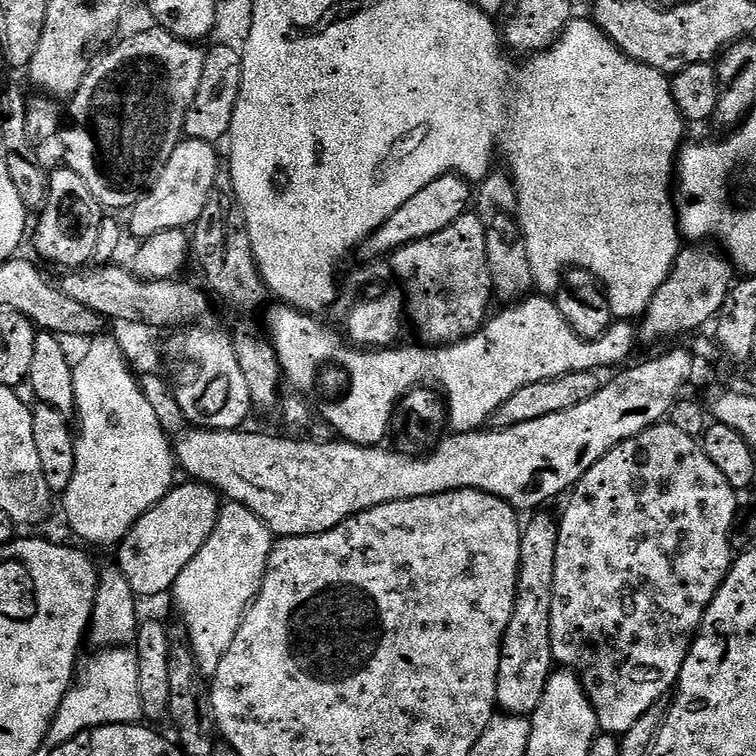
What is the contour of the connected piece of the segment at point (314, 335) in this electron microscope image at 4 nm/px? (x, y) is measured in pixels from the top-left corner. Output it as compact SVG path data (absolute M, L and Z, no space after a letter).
M529 294L523 300L501 308L504 309L497 316L495 313L479 332L465 336L455 344L424 346L421 349L389 346L369 350L349 342L341 333L340 337L330 325L320 321L323 319L299 312L297 308L291 308L286 303L276 302L267 309L266 335L276 348L283 379L287 383L289 380L297 388L293 389L308 401L315 415L317 412L336 431L333 433L339 439L367 448L383 445L387 441L384 439L388 436L392 415L395 412L397 415L404 397L417 386L431 388L446 398L453 433L478 432L491 421L498 406L502 406L502 402L506 402L506 398L510 398L514 390L522 390L522 386L527 384L546 382L575 372L596 372L600 368L619 369L633 359L632 351L638 345L637 329L628 322L613 322L606 334L593 340L584 340L574 334L574 330L570 330L570 322L562 318L555 299L543 294Z

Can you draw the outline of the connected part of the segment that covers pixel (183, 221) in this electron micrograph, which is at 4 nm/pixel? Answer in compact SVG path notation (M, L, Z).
M183 139L170 156L154 187L135 205L130 216L129 233L137 240L145 240L162 230L193 227L206 202L215 191L219 179L217 147L201 140Z

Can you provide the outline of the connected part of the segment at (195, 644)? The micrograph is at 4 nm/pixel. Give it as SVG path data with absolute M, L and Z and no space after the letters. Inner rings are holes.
M228 502L221 507L216 529L206 546L202 546L194 562L182 570L174 597L188 627L187 643L196 653L205 677L211 678L218 670L218 662L222 662L222 654L230 650L230 642L234 642L234 634L244 621L248 605L256 599L273 543L272 532L250 509Z

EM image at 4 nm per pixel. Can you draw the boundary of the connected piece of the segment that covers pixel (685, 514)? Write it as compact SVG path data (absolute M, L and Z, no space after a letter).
M661 422L634 438L624 440L598 462L594 462L594 466L590 466L576 487L571 489L567 500L564 516L559 517L558 558L554 562L554 598L550 610L552 658L561 669L575 672L580 677L580 685L596 711L599 731L604 734L623 734L630 730L630 726L634 726L634 722L638 722L638 718L642 718L642 714L646 714L646 710L650 710L650 706L661 703L665 699L663 696L667 697L680 679L680 671L704 621L706 610L734 563L731 536L734 536L732 523L735 525L738 520L738 492L730 486L730 482L726 482L726 478L722 478L714 462L706 458L704 445L697 437L682 434L682 430L670 422Z

